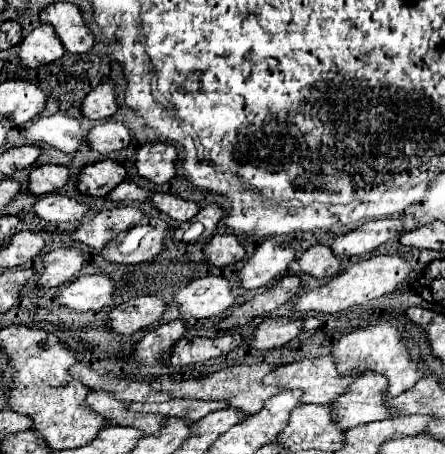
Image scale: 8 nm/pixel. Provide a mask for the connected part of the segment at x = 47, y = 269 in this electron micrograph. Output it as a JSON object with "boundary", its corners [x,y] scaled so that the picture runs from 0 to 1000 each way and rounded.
{"boundary":[[[166,542],[126,546],[108,555],[94,577],[99,595],[85,608],[85,630],[117,634],[117,630],[139,630],[157,621],[184,595],[189,577],[193,577],[193,564]]]}

